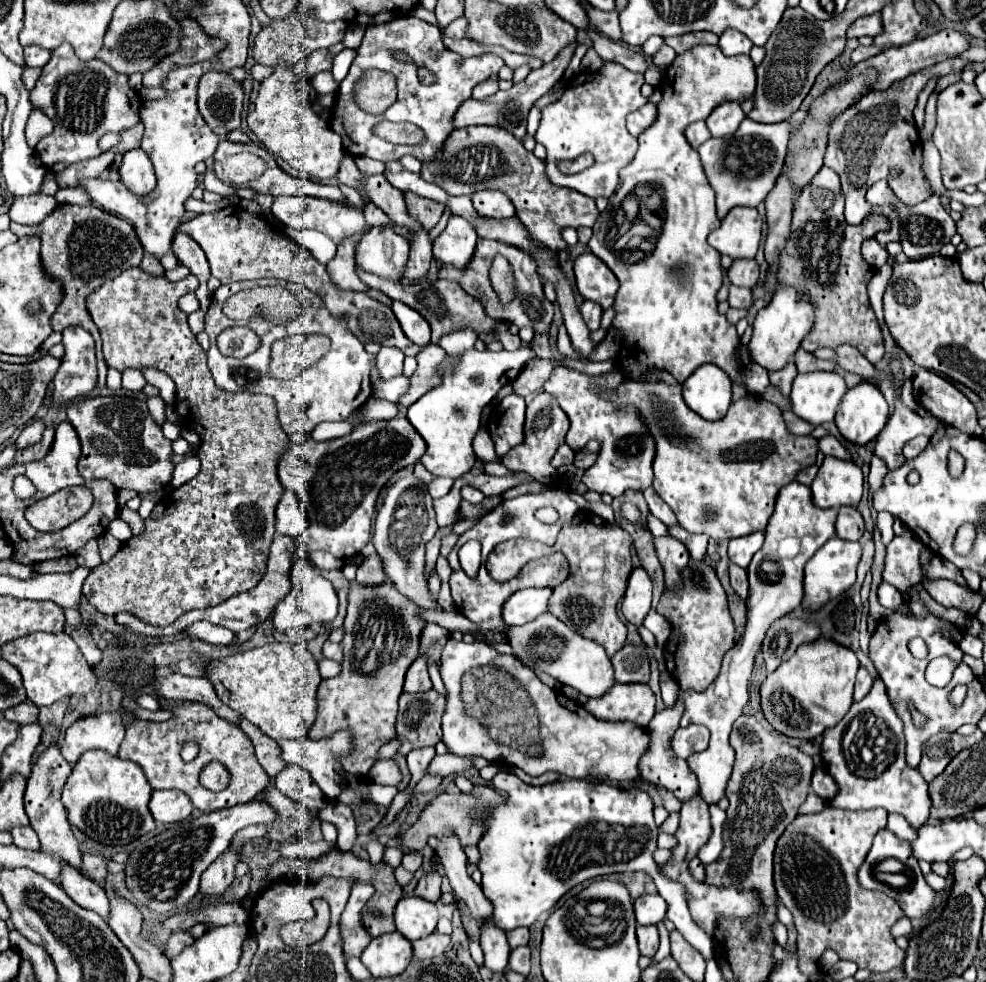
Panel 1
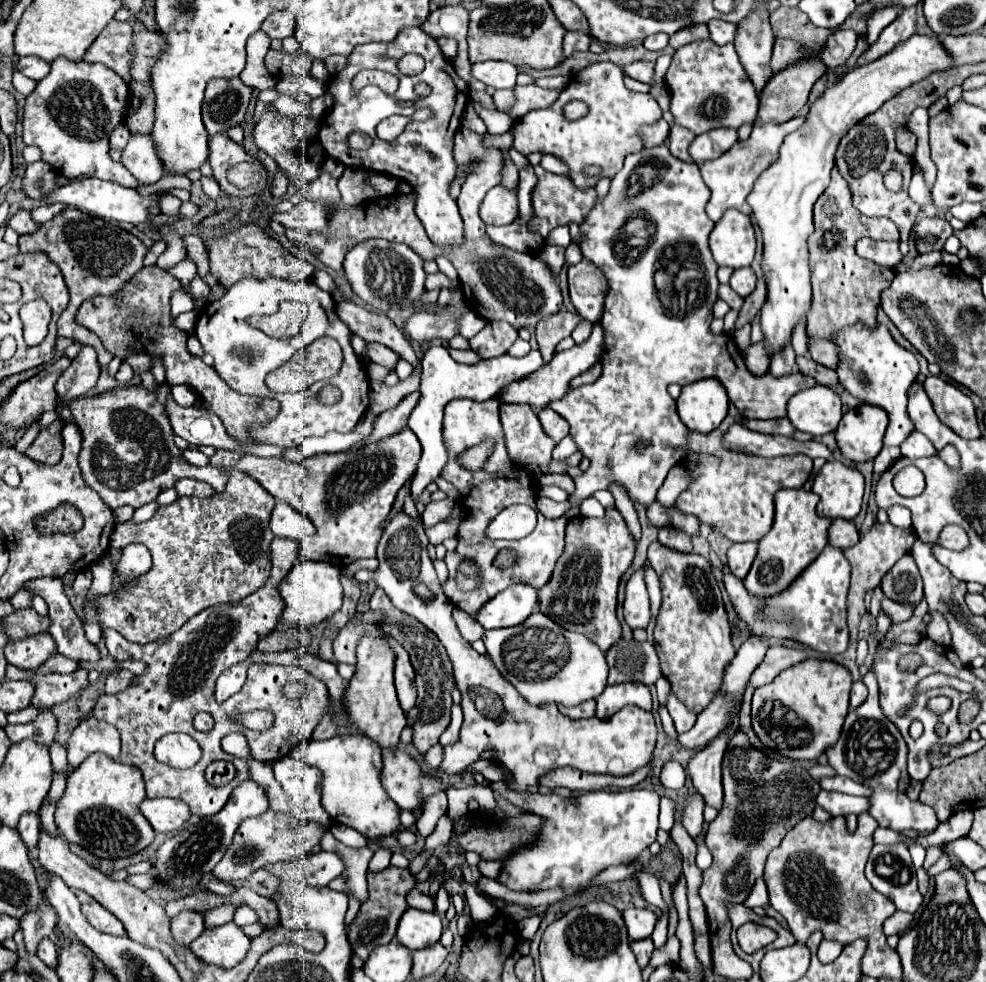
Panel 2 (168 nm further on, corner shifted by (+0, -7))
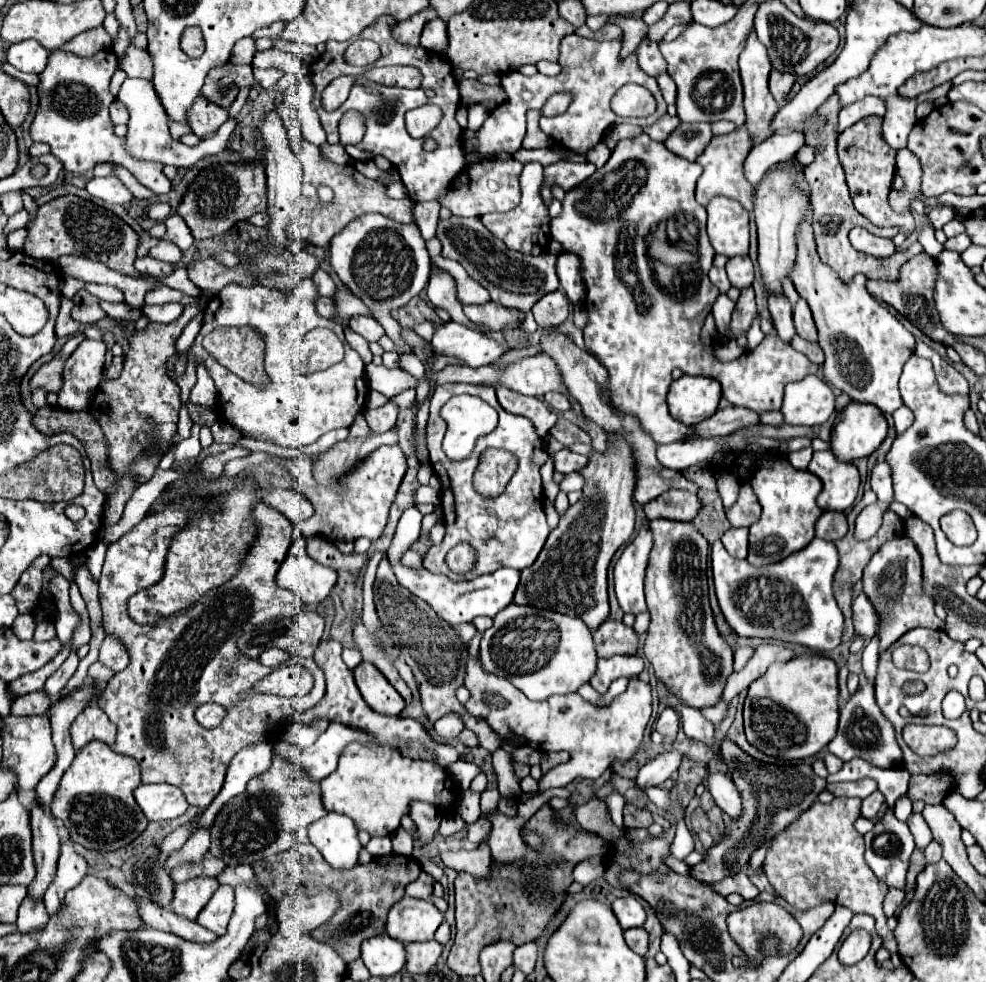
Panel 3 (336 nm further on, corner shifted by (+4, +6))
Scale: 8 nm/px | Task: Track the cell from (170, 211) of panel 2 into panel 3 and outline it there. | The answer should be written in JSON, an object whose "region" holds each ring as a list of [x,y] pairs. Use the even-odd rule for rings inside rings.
{"region":[[[63,49],[51,51],[45,71],[39,75],[39,109],[29,127],[29,135],[33,141],[49,143],[51,153],[69,173],[85,173],[103,161],[113,161],[129,169],[133,177],[147,189],[155,191],[157,195],[165,195],[171,191],[171,181],[163,175],[163,165],[131,159],[123,151],[123,139],[113,133],[109,105],[115,101],[115,97],[109,91],[109,81],[115,67],[117,57],[109,49],[99,51],[93,57],[79,57]]]}

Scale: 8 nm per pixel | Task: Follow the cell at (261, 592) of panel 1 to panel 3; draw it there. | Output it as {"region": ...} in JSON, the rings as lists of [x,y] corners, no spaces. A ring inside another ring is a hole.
{"region":[[[187,497],[185,501],[181,501],[181,507],[169,507],[167,511],[163,511],[163,515],[145,517],[139,525],[135,525],[119,541],[115,541],[107,547],[105,565],[103,565],[103,573],[99,579],[103,627],[105,627],[107,635],[117,635],[117,639],[127,649],[131,661],[123,671],[115,673],[105,683],[105,687],[97,693],[95,705],[99,709],[103,709],[107,713],[107,717],[117,725],[117,739],[115,739],[113,749],[121,755],[133,757],[141,765],[141,781],[143,783],[171,783],[185,793],[189,805],[205,809],[215,799],[215,795],[221,791],[225,771],[227,771],[227,765],[233,759],[233,755],[245,747],[261,743],[263,739],[281,741],[283,735],[279,735],[279,733],[287,731],[287,727],[293,723],[293,715],[297,711],[307,711],[321,701],[321,697],[325,695],[325,675],[313,659],[289,657],[285,661],[285,665],[291,665],[291,663],[303,665],[315,677],[315,689],[311,689],[311,693],[307,693],[305,697],[287,699],[287,697],[275,697],[275,695],[263,695],[263,693],[251,691],[255,687],[255,683],[261,681],[263,677],[267,677],[273,669],[265,667],[259,659],[251,659],[251,657],[243,655],[241,649],[237,647],[237,639],[241,637],[241,633],[245,633],[251,627],[275,621],[277,617],[295,615],[301,605],[301,601],[295,593],[281,589],[275,583],[275,573],[279,571],[279,565],[283,563],[287,549],[291,545],[293,523],[289,519],[283,519],[283,515],[279,515],[279,511],[271,511],[271,507],[267,507],[265,503],[259,503],[253,511],[259,533],[257,533],[247,557],[243,559],[245,563],[241,563],[239,573],[231,581],[227,581],[223,587],[217,587],[217,589],[205,593],[187,611],[189,617],[169,617],[169,619],[161,619],[155,625],[137,625],[129,619],[129,615],[125,611],[125,601],[129,599],[129,595],[151,586],[151,583],[157,583],[157,579],[163,576],[167,543],[171,541],[171,535],[175,531],[179,531],[177,527],[183,527],[183,523],[187,523],[187,513],[183,511],[183,505],[191,507],[191,499]],[[207,701],[219,703],[227,711],[225,723],[217,725],[215,729],[203,729],[193,717],[193,711],[197,709],[197,705],[207,703]]]}

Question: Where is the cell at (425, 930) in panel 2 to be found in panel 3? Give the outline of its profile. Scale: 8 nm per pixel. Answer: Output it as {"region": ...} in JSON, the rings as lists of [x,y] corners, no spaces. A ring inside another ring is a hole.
{"region":[[[403,897],[397,901],[387,919],[387,935],[409,943],[409,941],[429,941],[433,933],[443,921],[443,913],[431,903],[423,899]]]}

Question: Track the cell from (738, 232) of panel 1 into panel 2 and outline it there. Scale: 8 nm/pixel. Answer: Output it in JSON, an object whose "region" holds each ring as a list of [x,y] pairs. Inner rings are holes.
{"region":[[[727,210],[715,224],[709,246],[719,266],[743,268],[753,262],[755,256],[755,230],[749,216],[739,210]]]}

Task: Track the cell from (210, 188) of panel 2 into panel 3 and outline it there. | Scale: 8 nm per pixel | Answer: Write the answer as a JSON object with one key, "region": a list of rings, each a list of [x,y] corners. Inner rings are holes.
{"region":[[[125,79],[121,85],[121,91],[117,95],[117,99],[127,107],[129,111],[129,123],[127,123],[127,135],[125,135],[125,151],[133,157],[133,159],[141,159],[141,161],[157,161],[163,165],[175,165],[175,167],[193,167],[197,165],[201,159],[205,157],[213,157],[217,153],[221,153],[227,147],[227,141],[231,137],[231,133],[235,131],[235,119],[231,117],[215,135],[203,139],[199,145],[195,147],[187,147],[183,143],[177,143],[171,139],[169,135],[169,119],[167,115],[163,115],[163,107],[159,107],[159,99],[155,95],[155,89],[151,87],[151,81],[143,81],[143,79]]]}

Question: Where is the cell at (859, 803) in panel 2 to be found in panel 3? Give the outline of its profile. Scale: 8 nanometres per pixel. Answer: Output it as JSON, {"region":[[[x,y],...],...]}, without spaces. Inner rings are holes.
{"region":[[[861,779],[861,781],[851,781],[851,783],[831,783],[827,785],[827,791],[833,793],[835,797],[859,797],[865,799],[873,791],[877,791],[873,779]]]}

